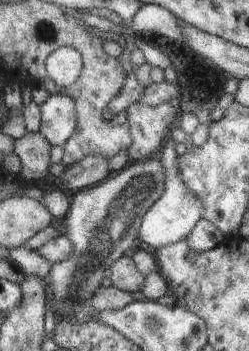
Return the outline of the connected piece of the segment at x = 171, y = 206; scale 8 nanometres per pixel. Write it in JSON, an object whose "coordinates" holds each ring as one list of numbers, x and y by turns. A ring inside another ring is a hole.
{"coordinates":[[170,139,159,152,159,156,166,168,168,180,167,192,146,214,140,232,140,246,146,247,151,251,162,249,173,243,182,241,189,236,191,230,197,226,197,222,203,218,203,201,200,201,198,196,194,195,189,187,186,187,184,180,180,179,177,168,178,155,175,152,176,144,176,141]]}

